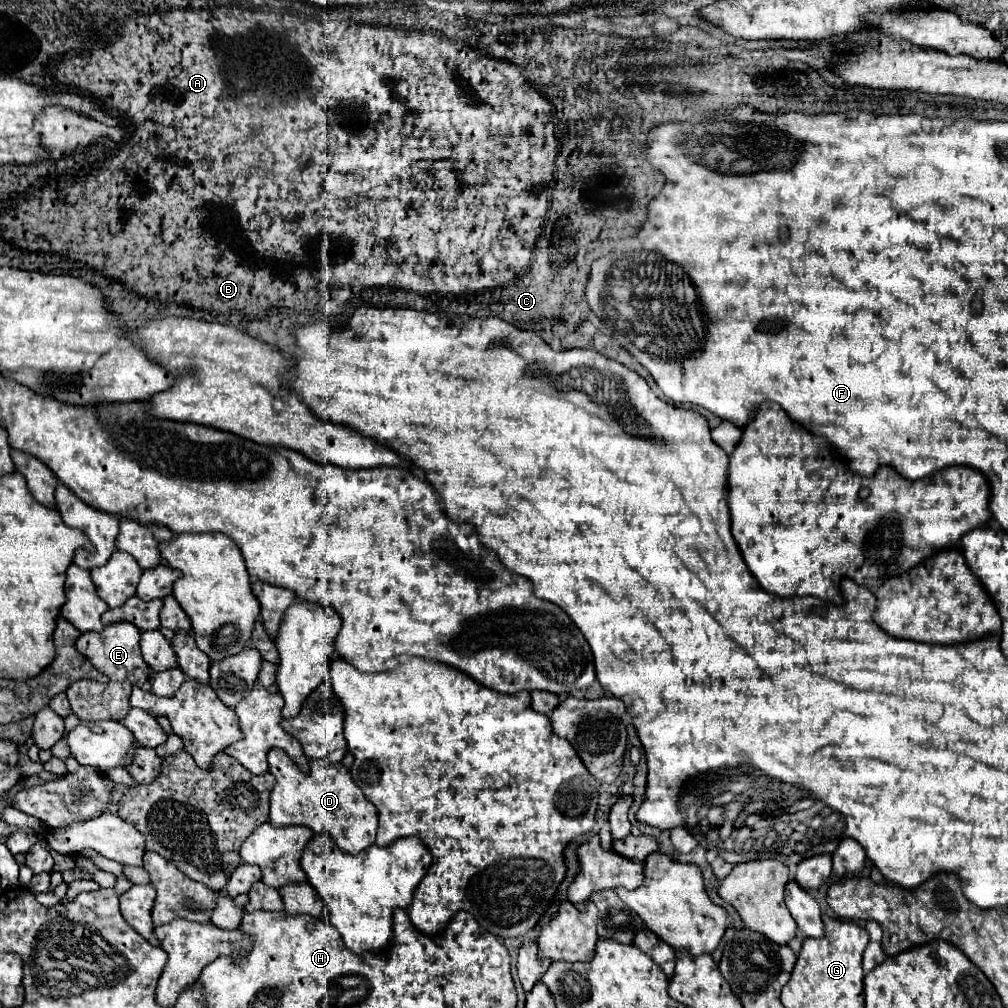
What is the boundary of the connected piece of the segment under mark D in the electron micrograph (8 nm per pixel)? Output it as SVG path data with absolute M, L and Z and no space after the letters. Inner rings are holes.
M271 749L269 771L275 775L275 787L271 789L269 799L269 821L273 825L305 825L315 833L327 831L345 853L359 853L367 849L367 845L375 843L379 811L351 781L351 773L345 765L335 765L327 759L313 759L309 763L309 773L305 773L287 757L283 749Z

